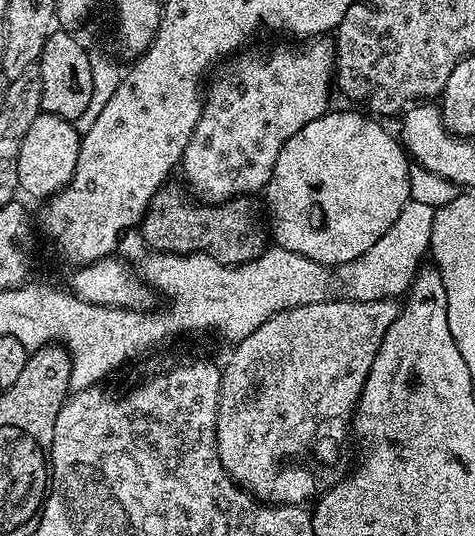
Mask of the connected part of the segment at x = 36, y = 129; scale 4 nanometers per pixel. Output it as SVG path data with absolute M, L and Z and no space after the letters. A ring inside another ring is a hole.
M41 111L34 122L27 129L23 137L22 146L19 149L19 188L22 193L29 196L41 196L48 198L58 190L71 182L71 174L75 174L75 162L79 162L79 150L81 149L82 133L77 132L78 125L71 120L64 120L50 112Z

